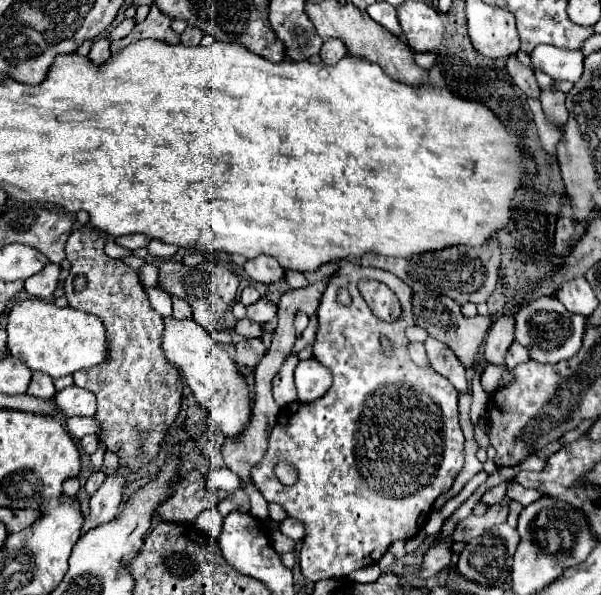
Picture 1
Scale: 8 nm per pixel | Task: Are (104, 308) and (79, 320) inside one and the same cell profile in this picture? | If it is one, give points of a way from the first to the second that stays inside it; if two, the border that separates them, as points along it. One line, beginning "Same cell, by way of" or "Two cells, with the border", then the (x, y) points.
Two cells, with the border (69, 306), (100, 317), (102, 323), (106, 326), (110, 354), (110, 360), (107, 364), (96, 365), (89, 369), (80, 369), (72, 375)

